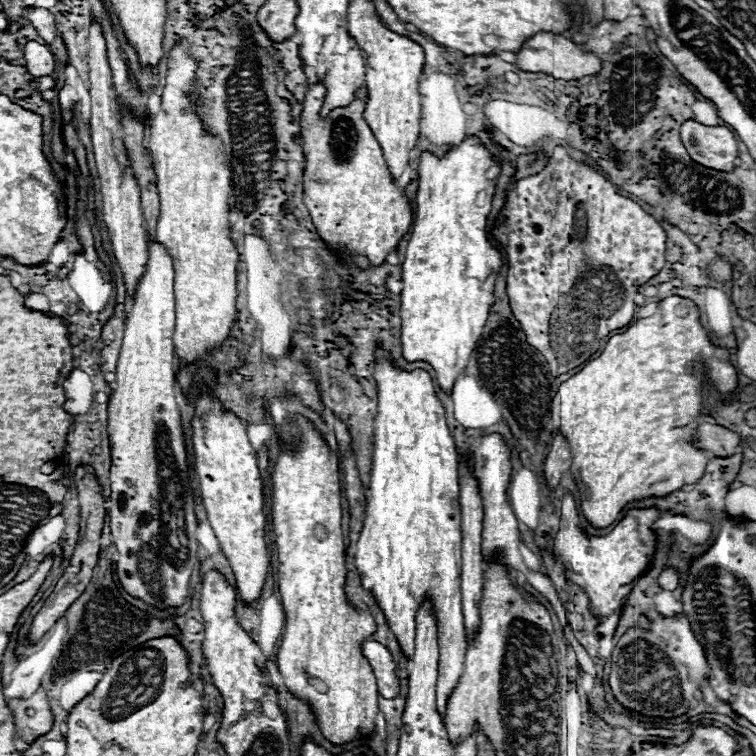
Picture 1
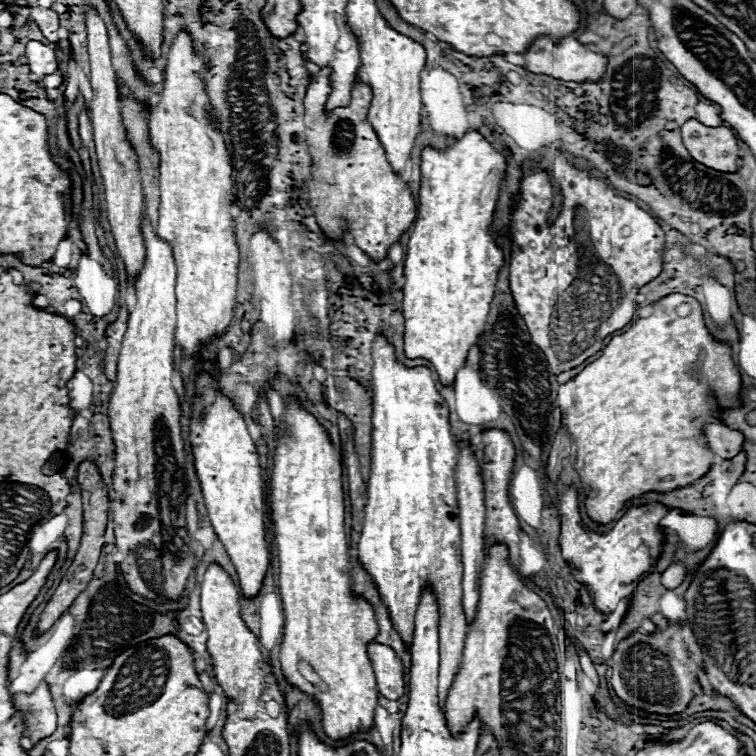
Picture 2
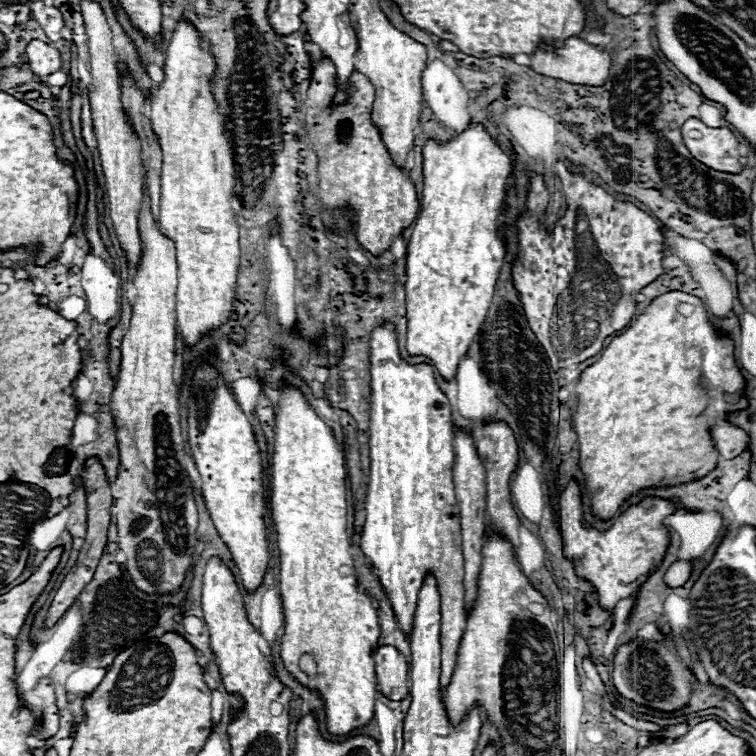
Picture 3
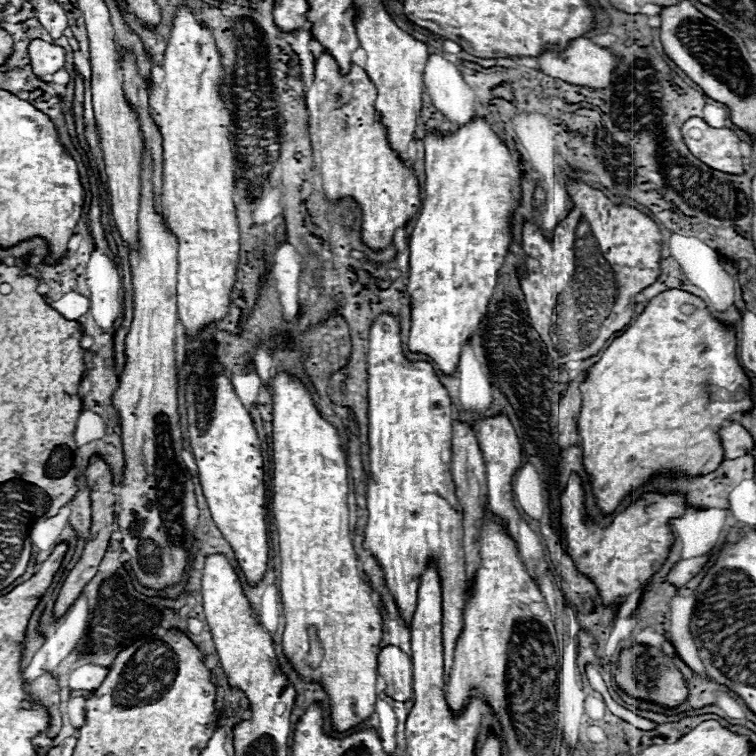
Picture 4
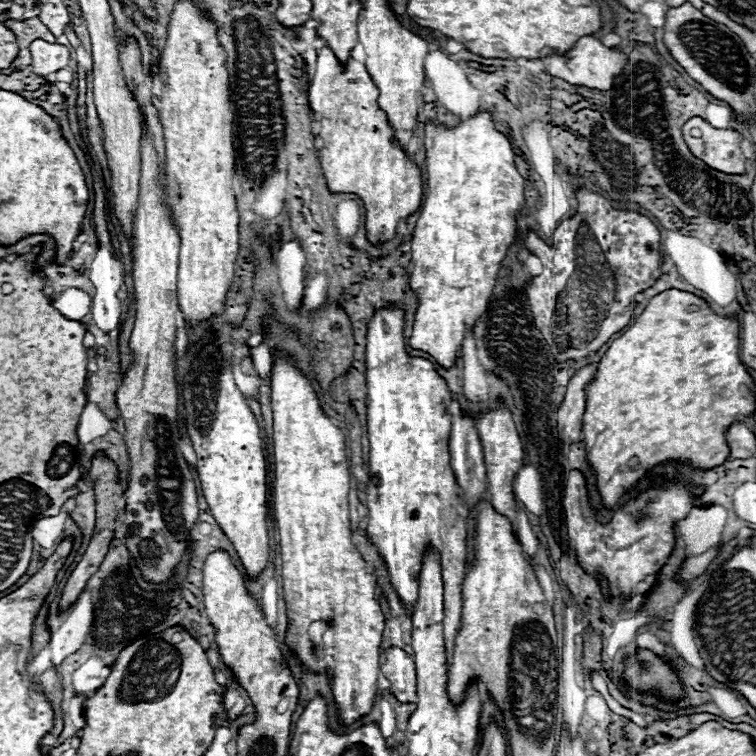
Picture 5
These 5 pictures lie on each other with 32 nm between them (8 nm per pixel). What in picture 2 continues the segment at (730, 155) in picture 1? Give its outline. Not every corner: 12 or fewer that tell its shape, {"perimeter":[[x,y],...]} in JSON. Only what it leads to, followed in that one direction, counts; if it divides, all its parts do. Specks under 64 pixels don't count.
{"perimeter":[[690,118],[680,128],[690,156],[736,172],[738,140],[726,126]]}

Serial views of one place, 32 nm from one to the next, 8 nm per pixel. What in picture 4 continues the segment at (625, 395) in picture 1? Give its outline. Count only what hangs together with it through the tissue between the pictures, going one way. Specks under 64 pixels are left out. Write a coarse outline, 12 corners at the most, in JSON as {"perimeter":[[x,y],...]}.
{"perimeter":[[668,290],[578,386],[594,504],[722,462],[734,330]]}

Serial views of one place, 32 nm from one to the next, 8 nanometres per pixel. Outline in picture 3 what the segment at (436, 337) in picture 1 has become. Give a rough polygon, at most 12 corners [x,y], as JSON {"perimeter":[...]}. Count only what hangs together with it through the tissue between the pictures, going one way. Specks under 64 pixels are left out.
{"perimeter":[[484,126],[422,150],[406,352],[452,380],[506,244]]}

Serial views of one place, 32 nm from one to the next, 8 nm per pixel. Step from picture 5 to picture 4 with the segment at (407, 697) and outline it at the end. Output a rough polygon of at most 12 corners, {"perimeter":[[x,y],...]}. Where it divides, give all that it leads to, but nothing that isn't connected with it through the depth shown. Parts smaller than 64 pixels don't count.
{"perimeter":[[396,646],[378,652],[386,694],[404,702],[412,694],[412,662]]}

